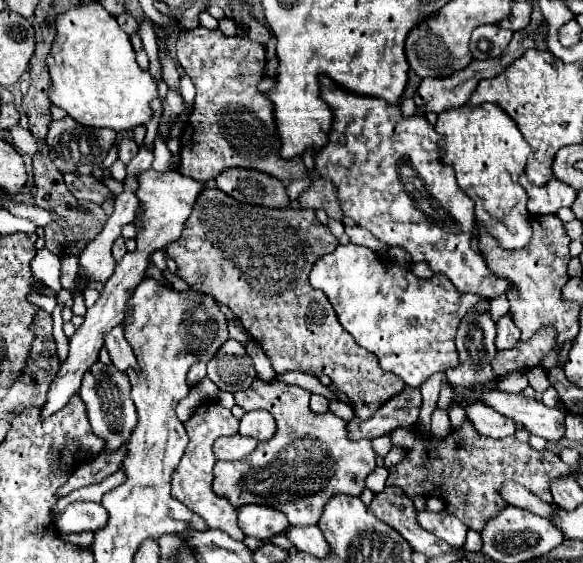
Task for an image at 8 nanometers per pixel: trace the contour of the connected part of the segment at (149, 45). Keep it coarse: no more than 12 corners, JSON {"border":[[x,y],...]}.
{"border":[[144,19],[136,31],[150,59],[150,73],[160,79],[158,37],[154,23]]}

